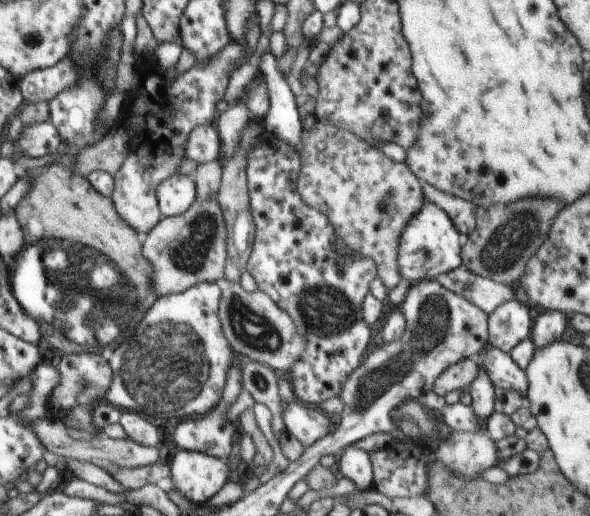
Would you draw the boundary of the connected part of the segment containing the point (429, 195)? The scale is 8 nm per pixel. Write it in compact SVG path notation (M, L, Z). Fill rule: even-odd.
M422 182L422 190L425 201L434 203L444 209L459 233L469 235L475 229L475 210L477 206L473 205L473 202L441 191L427 182Z

